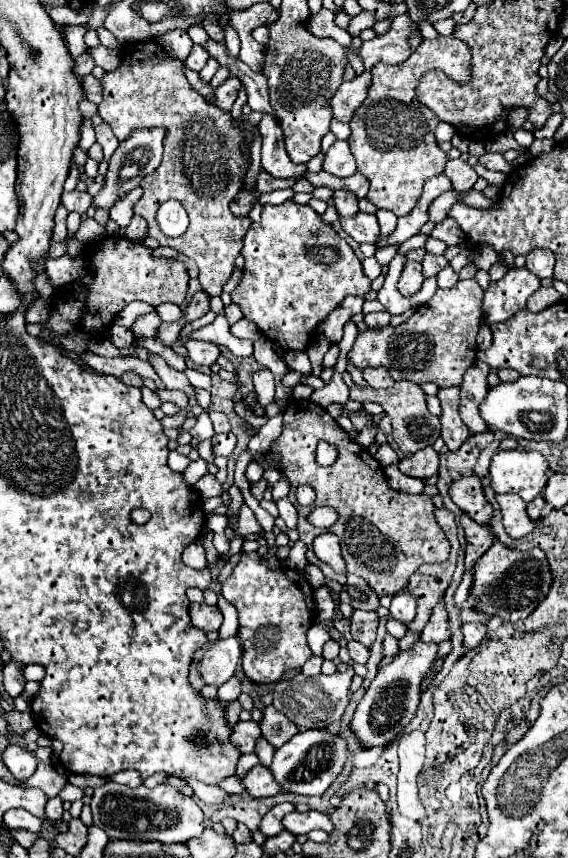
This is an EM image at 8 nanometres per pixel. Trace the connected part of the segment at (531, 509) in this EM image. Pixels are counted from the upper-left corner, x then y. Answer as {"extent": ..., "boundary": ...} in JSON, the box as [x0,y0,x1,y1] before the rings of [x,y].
{"extent":[527,495,545,521],"boundary":[[[539,495],[539,497],[535,497],[535,501],[531,501],[531,503],[527,503],[527,515],[533,519],[533,521],[539,521],[541,519],[541,513],[543,513],[543,509],[545,509],[545,499]]]}

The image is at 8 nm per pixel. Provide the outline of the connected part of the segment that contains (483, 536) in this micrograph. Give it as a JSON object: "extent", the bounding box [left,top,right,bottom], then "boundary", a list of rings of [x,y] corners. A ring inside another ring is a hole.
{"extent":[459,513,495,569],"boundary":[[[465,513],[459,517],[459,523],[465,529],[465,539],[467,539],[465,567],[467,569],[473,569],[473,565],[477,563],[477,559],[493,545],[495,537],[489,533],[487,527],[481,527],[479,523],[471,521],[471,517],[467,517]]]}

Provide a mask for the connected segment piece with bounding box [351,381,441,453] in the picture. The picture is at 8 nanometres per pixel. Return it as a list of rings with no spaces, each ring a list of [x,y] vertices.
[[[397,381],[393,387],[389,389],[361,389],[357,385],[351,387],[351,399],[355,401],[377,401],[381,403],[381,407],[385,409],[385,413],[391,417],[393,421],[393,439],[395,443],[399,445],[401,451],[405,453],[415,453],[427,445],[433,445],[433,441],[437,439],[439,435],[439,429],[441,429],[441,423],[437,417],[433,417],[427,409],[427,395],[425,391],[421,389],[421,385],[413,383],[413,381]]]

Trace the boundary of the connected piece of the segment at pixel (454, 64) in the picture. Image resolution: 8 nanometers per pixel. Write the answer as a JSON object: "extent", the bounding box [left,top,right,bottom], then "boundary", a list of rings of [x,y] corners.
{"extent":[349,37,471,217],"boundary":[[[455,37],[425,39],[419,49],[401,65],[379,63],[371,69],[373,83],[365,103],[351,117],[349,147],[357,159],[357,171],[363,173],[371,187],[367,199],[377,209],[389,209],[397,217],[411,213],[419,201],[419,193],[429,177],[443,173],[449,161],[447,153],[435,139],[439,117],[419,103],[415,89],[421,77],[429,71],[441,71],[449,79],[467,85],[471,81],[471,53],[469,47]]]}

